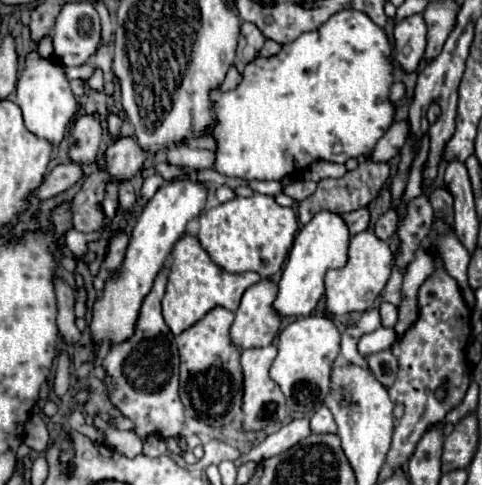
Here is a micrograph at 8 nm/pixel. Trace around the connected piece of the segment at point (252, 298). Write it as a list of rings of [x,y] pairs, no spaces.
[[[262,279],[242,295],[240,307],[234,313],[236,319],[230,329],[234,345],[240,349],[262,347],[276,339],[282,325],[282,317],[274,309],[276,297],[278,283],[272,279]]]

